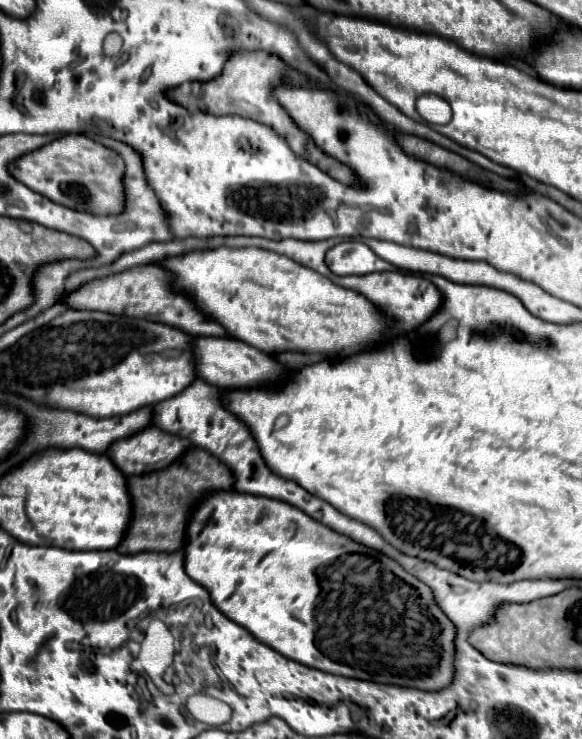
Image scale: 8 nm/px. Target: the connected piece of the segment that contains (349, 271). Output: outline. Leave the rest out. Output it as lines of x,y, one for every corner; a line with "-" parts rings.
355,240
336,244
332,250
328,250
325,261
328,262
328,268
339,276
396,270
390,262
378,258
366,244

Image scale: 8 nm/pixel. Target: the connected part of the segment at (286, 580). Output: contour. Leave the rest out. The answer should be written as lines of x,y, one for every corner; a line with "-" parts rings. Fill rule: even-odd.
214,492
196,508
186,530
184,552
186,572
210,592
214,606
294,662
336,676
424,692
442,690
454,678
456,628
436,604
430,586
408,574
390,556
376,554
286,502
240,492
-
352,554
368,554
368,566
348,566
354,564
348,558

